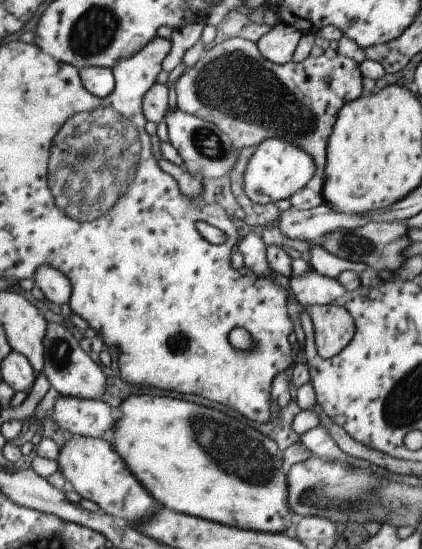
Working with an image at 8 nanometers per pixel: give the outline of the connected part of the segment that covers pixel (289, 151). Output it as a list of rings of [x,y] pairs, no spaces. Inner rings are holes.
[[[270,138],[259,143],[246,162],[241,180],[245,196],[252,203],[273,204],[289,198],[314,180],[313,159],[296,143]]]

